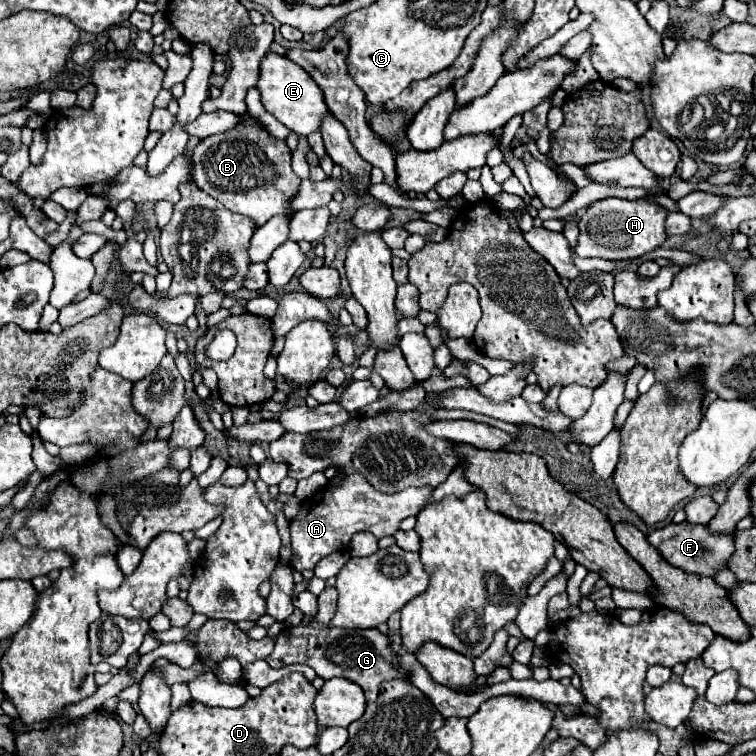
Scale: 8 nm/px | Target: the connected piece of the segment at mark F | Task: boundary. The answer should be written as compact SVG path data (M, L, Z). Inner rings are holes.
M681 522L681 524L667 524L659 530L653 530L647 540L661 552L661 556L685 570L685 572L691 572L691 574L697 574L697 576L713 576L715 570L719 568L725 568L725 560L731 556L731 536L729 534L711 534L707 530L707 526L691 526L687 522Z

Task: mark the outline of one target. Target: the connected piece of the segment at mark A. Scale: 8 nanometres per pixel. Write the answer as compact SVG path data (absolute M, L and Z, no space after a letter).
M349 474L345 476L343 484L331 486L323 498L321 504L311 504L309 508L303 506L297 514L297 518L290 526L291 543L293 549L293 568L295 570L313 570L315 564L333 554L349 548L351 536L357 532L371 532L377 538L393 536L399 530L399 524L407 516L417 516L423 510L423 502L431 496L433 488L407 488L399 494L379 494L373 486L365 482L361 474Z

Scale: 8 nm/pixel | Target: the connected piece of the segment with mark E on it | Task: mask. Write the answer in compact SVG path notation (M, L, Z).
M269 52L261 60L261 76L259 76L257 88L261 92L261 102L263 102L265 110L271 112L289 130L293 130L301 136L309 136L311 132L319 132L323 116L329 114L327 104L323 100L323 92L317 86L317 82L299 64L291 62L285 56Z

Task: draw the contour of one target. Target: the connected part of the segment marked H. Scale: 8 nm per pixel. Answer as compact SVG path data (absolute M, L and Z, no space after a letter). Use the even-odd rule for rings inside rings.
M605 198L597 200L587 208L587 212L579 220L579 238L575 246L575 254L581 258L605 258L605 260L621 260L621 258L637 258L647 252L659 248L665 234L665 218L667 210L653 200L623 200L623 198ZM609 238L611 244L607 242ZM611 246L611 248L605 248Z

